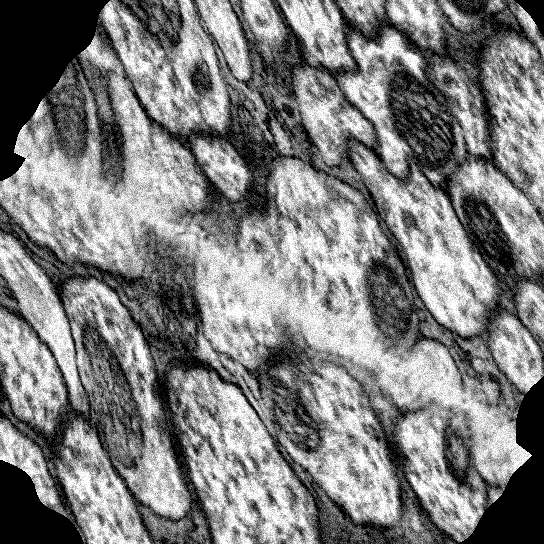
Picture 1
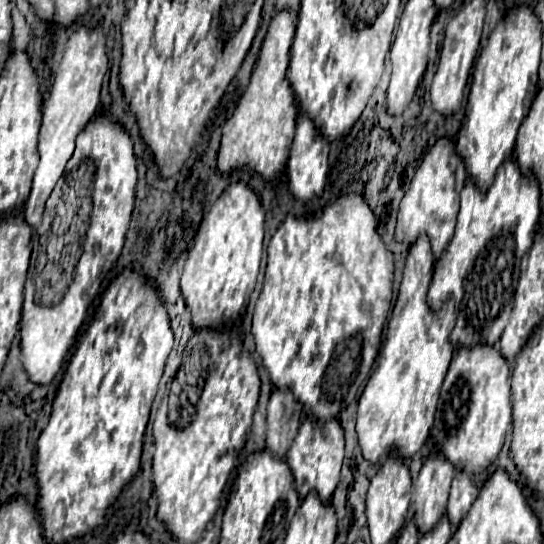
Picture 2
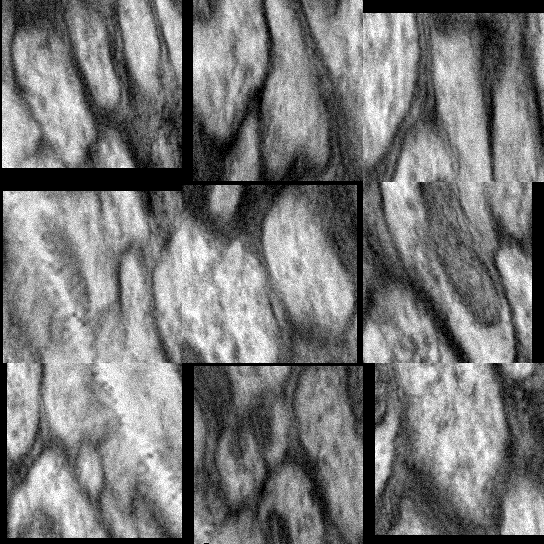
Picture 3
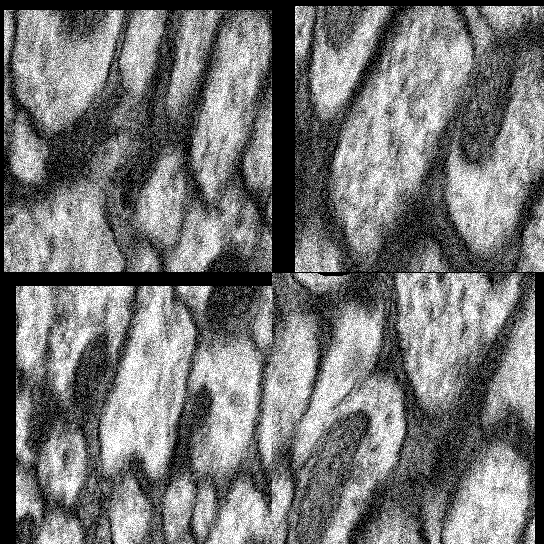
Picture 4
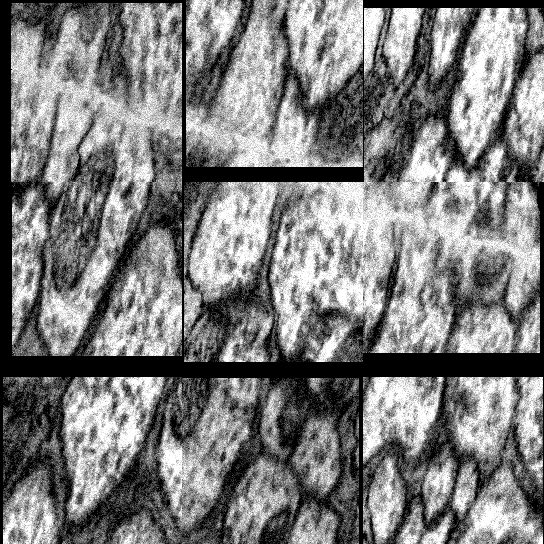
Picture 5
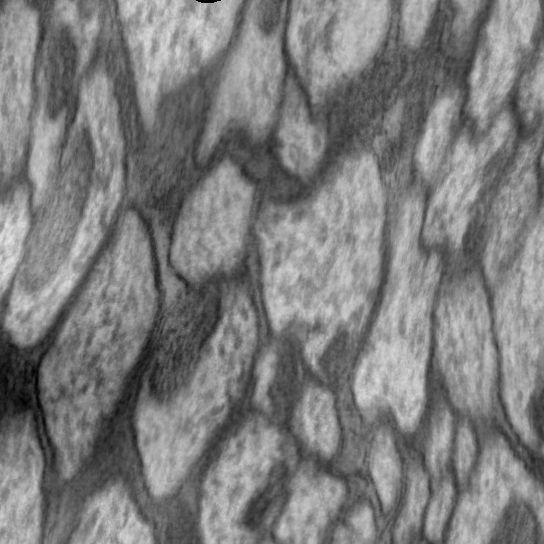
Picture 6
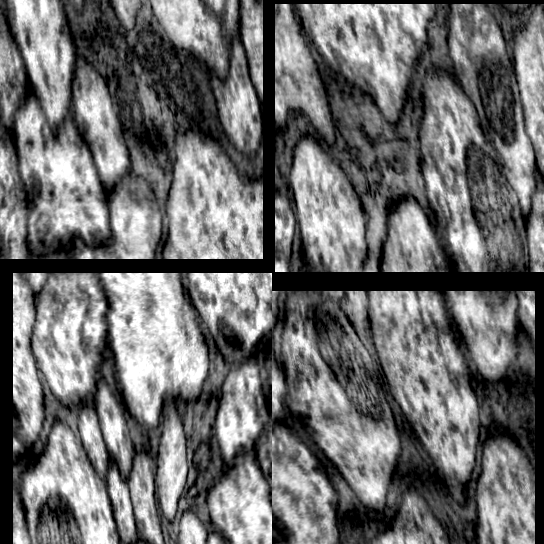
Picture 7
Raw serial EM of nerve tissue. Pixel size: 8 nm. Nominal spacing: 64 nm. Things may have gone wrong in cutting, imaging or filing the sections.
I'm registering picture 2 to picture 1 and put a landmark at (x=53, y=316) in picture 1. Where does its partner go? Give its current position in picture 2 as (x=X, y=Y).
(x=68, y=136)

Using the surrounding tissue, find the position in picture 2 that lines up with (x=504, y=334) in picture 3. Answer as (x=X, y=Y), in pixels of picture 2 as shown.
(x=31, y=315)

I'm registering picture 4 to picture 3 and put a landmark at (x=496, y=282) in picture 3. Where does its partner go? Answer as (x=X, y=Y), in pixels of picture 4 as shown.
(x=297, y=510)

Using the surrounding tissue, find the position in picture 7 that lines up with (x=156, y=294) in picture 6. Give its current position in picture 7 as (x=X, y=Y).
(x=370, y=322)

